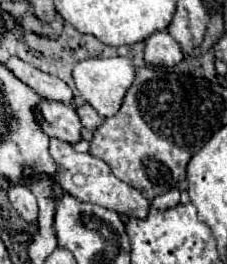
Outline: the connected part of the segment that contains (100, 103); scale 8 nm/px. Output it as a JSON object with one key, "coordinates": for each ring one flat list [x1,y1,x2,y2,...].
{"coordinates":[[113,56,113,58,93,58,93,60,83,60,77,62,73,68,73,80,75,86,79,90,79,94,83,96,85,102,89,102,103,118,117,114,125,92,129,90,129,86,133,84,135,78,135,68,127,58,121,56]]}

